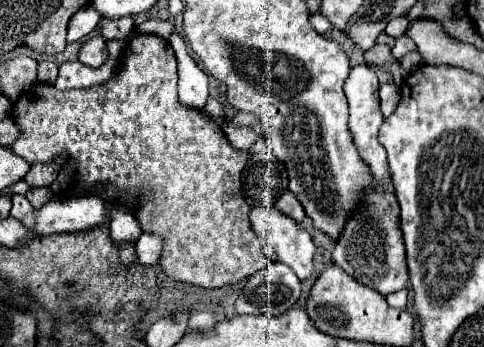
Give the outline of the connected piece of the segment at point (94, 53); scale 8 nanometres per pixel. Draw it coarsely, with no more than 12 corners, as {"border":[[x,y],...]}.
{"border":[[101,36],[87,40],[79,52],[85,66],[99,68],[107,60]]}

